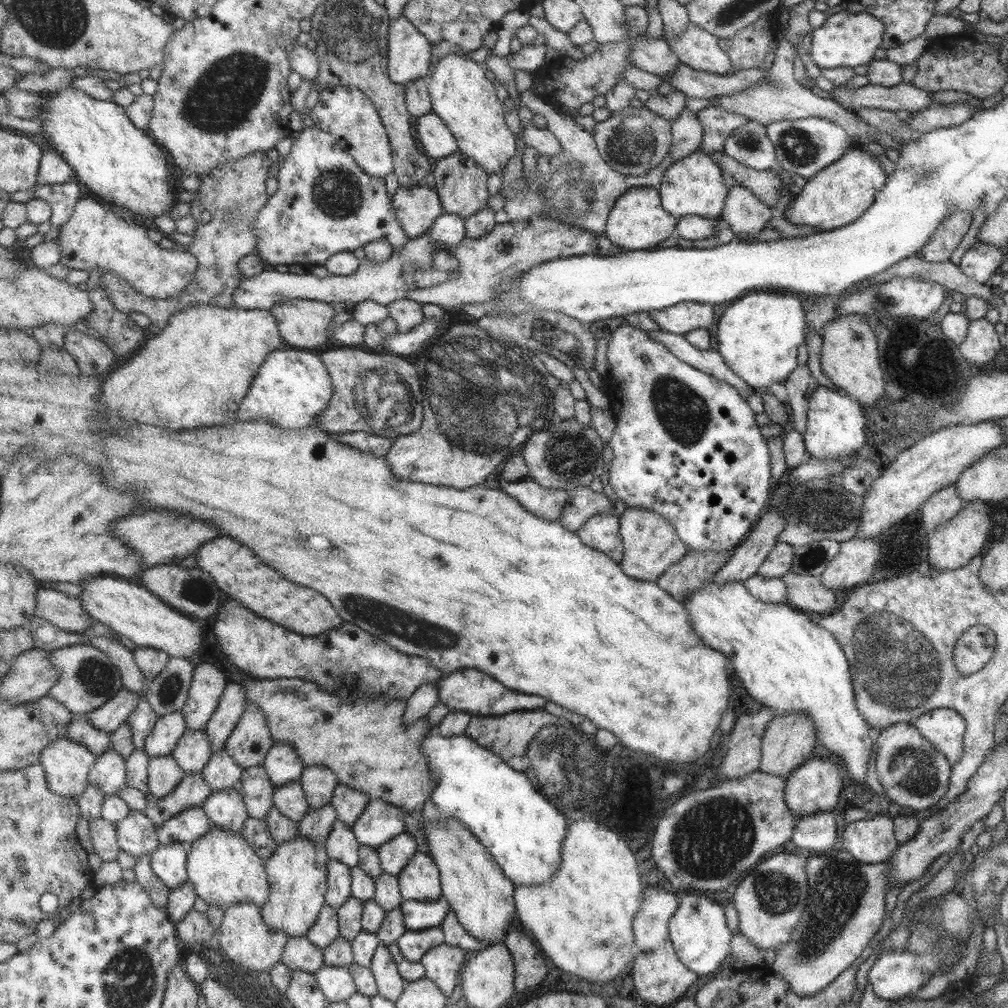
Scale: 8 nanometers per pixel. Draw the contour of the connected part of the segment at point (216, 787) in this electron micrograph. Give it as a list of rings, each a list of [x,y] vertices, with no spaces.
[[[223,749],[214,752],[202,774],[206,782],[211,786],[213,794],[217,794],[221,790],[238,788],[244,772],[245,770],[233,760],[233,756]]]

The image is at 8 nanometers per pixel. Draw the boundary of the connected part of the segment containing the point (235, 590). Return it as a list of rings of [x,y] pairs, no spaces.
[[[223,535],[205,543],[197,556],[197,566],[214,576],[226,599],[235,599],[251,608],[257,616],[275,621],[303,636],[317,636],[329,633],[344,625],[343,617],[333,604],[319,592],[305,588],[283,578],[283,575],[260,558],[255,558],[253,550],[242,542]]]

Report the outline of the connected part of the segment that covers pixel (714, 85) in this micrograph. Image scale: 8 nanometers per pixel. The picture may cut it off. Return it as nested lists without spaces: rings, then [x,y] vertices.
[[[679,63],[664,81],[689,98],[711,99],[717,95],[735,94],[755,86],[766,79],[767,73],[767,70],[751,68],[729,75],[716,75]]]

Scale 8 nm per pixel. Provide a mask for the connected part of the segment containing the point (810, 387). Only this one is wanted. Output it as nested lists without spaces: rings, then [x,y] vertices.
[[[803,361],[799,368],[795,368],[784,380],[783,386],[787,391],[785,402],[792,430],[796,430],[799,436],[804,436],[806,431],[806,412],[811,394],[819,387],[817,380],[810,375],[810,369]]]

